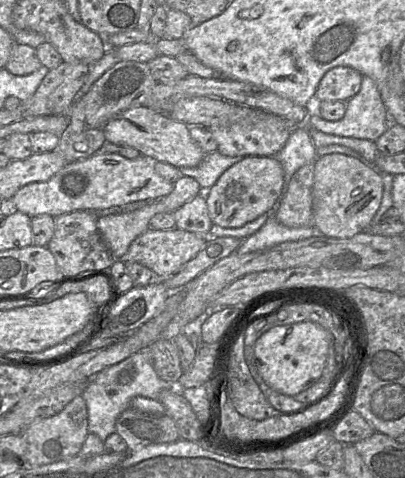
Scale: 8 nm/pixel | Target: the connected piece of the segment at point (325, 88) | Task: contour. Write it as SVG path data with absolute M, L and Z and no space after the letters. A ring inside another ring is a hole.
M336 66L329 69L321 78L315 101L348 101L358 93L363 75L349 66Z

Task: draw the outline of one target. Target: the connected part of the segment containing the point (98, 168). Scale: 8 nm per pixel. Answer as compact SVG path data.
M101 151L68 163L47 181L25 185L9 205L30 217L42 214L57 217L74 211L101 212L134 202L154 201L167 196L174 188L174 183L157 174L154 165L155 161L144 155L128 159L119 153Z

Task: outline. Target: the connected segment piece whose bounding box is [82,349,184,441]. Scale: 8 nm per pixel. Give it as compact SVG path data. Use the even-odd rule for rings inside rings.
M142 349L125 360L107 367L88 379L82 393L88 411L88 431L94 433L103 441L114 433L116 420L119 415L131 407L131 401L136 396L143 396L158 400L163 389L170 389L175 393L182 393L183 388L179 384L169 383L161 379L152 363L148 349Z

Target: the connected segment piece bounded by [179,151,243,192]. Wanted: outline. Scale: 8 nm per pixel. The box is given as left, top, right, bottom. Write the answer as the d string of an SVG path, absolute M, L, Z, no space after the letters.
M218 151L208 153L195 167L179 168L184 176L194 178L203 192L212 187L220 175L243 157L230 157L220 154Z

